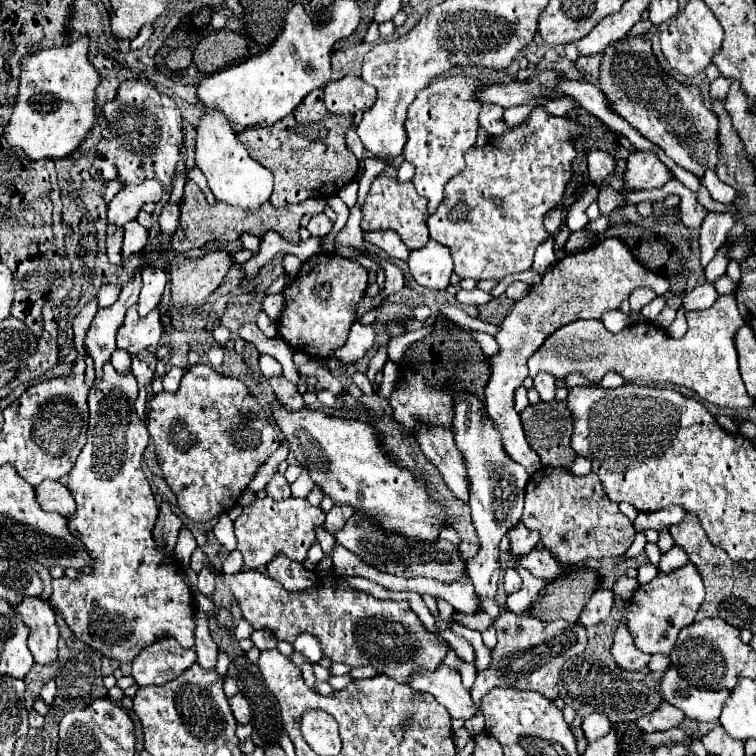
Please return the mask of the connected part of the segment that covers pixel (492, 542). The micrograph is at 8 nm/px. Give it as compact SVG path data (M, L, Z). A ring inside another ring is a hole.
M463 391L463 395L459 395L453 403L453 439L463 455L463 463L467 469L471 519L481 541L479 553L467 561L467 575L471 577L477 595L483 599L481 609L495 621L501 613L495 603L495 591L501 573L499 541L507 533L507 529L521 521L529 473L523 465L519 465L507 455L497 425L485 411L485 403L479 397L471 395L471 391Z

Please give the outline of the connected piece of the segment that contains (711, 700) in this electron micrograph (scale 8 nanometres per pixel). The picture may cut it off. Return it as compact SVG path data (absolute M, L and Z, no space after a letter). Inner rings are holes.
M669 665L661 675L657 691L667 703L679 707L689 719L699 723L717 721L725 699L731 694L727 689L719 691L697 689L689 685L673 665Z

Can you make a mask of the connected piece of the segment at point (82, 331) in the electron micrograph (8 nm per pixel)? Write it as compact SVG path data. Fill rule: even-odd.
M94 297L83 310L75 317L73 321L74 344L79 355L85 357L87 355L84 338L88 328L98 310L98 299Z

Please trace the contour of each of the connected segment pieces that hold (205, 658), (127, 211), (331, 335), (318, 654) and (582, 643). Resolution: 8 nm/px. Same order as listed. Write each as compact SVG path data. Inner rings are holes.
M195 611L195 651L197 661L203 669L213 669L217 663L217 645L209 635L207 615L203 611Z
M147 179L139 185L125 185L109 203L109 223L125 225L133 221L145 203L157 203L161 199L161 191L163 189L157 179Z
M317 253L311 259L307 259L301 265L301 271L297 273L297 277L291 281L291 285L287 285L283 289L285 307L277 321L277 331L283 337L283 341L291 347L291 351L301 351L301 353L307 353L309 357L319 357L319 359L335 359L337 363L341 363L335 357L335 351L347 343L349 331L355 323L357 303L361 301L361 297L365 295L367 285L369 285L367 279L369 279L369 271L363 265L359 265L353 259L345 259L341 255Z
M301 633L301 637L295 639L293 647L295 647L295 651L303 653L311 663L317 663L325 657L323 649L321 649L321 641L311 633Z
M505 611L493 625L497 629L497 645L491 649L491 665L477 673L475 685L471 689L471 697L477 713L465 721L465 729L469 729L473 735L483 731L481 699L489 689L495 687L529 689L543 693L543 697L547 699L553 699L557 697L557 679L561 667L565 665L565 661L583 653L587 647L587 629L581 623L571 625L565 619L555 619L551 623L545 623L527 613L515 615L511 611Z

